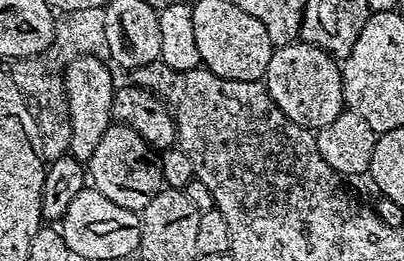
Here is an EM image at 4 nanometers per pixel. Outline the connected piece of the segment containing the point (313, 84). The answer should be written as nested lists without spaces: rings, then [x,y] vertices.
[[[301,39],[293,45],[280,45],[275,48],[268,63],[264,84],[276,107],[284,111],[286,118],[311,131],[317,131],[332,123],[332,119],[336,119],[336,115],[344,111],[339,62],[320,47],[307,45]]]

